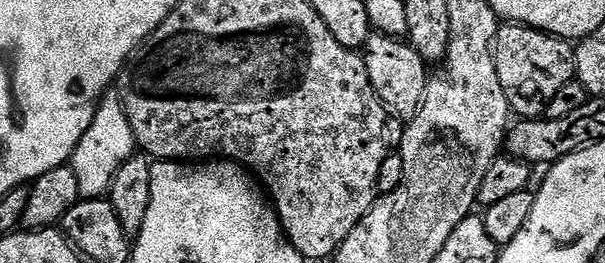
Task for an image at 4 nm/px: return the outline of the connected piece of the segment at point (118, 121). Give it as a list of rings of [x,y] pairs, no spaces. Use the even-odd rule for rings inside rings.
[[[109,93],[100,100],[100,108],[94,113],[94,121],[90,129],[78,141],[76,151],[72,154],[70,165],[74,169],[74,177],[78,177],[78,189],[86,199],[99,199],[107,196],[112,187],[118,169],[137,150],[136,138],[130,129],[130,121],[124,112],[119,94]]]

